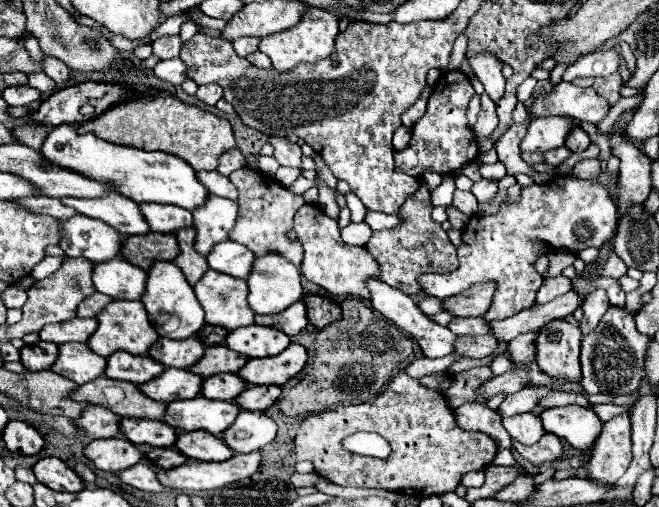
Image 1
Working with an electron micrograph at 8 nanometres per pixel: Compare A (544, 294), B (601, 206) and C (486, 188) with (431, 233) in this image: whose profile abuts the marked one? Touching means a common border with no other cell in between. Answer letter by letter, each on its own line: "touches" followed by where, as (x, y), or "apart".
A: apart
B: touches (439, 272)
C: apart

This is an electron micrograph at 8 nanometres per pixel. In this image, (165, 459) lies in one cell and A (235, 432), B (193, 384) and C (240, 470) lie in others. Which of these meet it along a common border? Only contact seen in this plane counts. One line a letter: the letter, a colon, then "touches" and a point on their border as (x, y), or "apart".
A: apart
B: apart
C: touches (173, 467)

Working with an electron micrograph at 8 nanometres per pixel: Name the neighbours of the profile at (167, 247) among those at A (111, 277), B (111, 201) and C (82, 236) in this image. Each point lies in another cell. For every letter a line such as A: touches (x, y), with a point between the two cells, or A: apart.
A: touches (133, 263)
B: touches (136, 234)
C: touches (120, 246)

